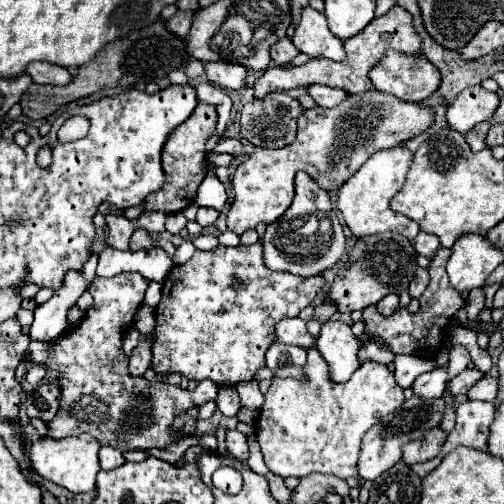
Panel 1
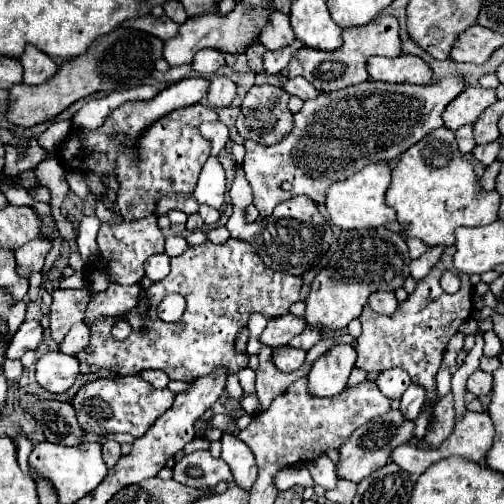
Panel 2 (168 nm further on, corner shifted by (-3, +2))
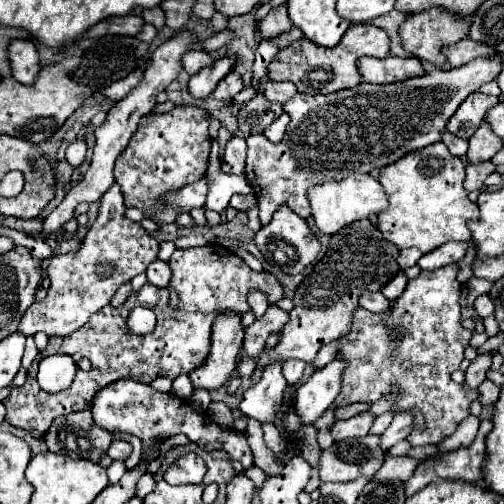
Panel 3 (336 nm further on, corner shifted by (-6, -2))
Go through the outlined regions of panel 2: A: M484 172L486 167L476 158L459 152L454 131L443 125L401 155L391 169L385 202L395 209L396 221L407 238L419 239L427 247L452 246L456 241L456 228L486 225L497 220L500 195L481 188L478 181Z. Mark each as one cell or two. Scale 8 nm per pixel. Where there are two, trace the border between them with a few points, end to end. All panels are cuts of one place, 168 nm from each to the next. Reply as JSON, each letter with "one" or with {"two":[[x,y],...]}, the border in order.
{"A":"one"}

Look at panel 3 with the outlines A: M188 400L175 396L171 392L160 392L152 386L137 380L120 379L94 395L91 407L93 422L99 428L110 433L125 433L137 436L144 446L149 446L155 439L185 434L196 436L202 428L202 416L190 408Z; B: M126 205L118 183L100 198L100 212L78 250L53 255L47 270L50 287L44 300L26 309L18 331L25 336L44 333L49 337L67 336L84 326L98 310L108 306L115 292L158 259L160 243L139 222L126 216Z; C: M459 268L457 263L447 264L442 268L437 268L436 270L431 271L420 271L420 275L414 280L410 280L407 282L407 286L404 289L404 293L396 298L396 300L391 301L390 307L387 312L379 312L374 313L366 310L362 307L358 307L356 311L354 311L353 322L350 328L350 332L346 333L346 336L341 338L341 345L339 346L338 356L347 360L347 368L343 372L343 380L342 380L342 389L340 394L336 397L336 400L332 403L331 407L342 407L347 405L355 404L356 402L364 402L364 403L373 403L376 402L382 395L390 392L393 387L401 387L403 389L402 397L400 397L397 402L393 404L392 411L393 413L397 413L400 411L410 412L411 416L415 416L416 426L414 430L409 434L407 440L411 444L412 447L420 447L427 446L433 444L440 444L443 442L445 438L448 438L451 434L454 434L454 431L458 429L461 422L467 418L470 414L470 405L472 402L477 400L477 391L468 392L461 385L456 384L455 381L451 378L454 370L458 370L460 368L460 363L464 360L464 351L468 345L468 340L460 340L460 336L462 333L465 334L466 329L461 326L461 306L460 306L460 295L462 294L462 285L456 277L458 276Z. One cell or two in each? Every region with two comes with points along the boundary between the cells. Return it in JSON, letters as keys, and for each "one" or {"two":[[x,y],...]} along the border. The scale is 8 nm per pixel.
{"A":"one","B":"one","C":"one"}

